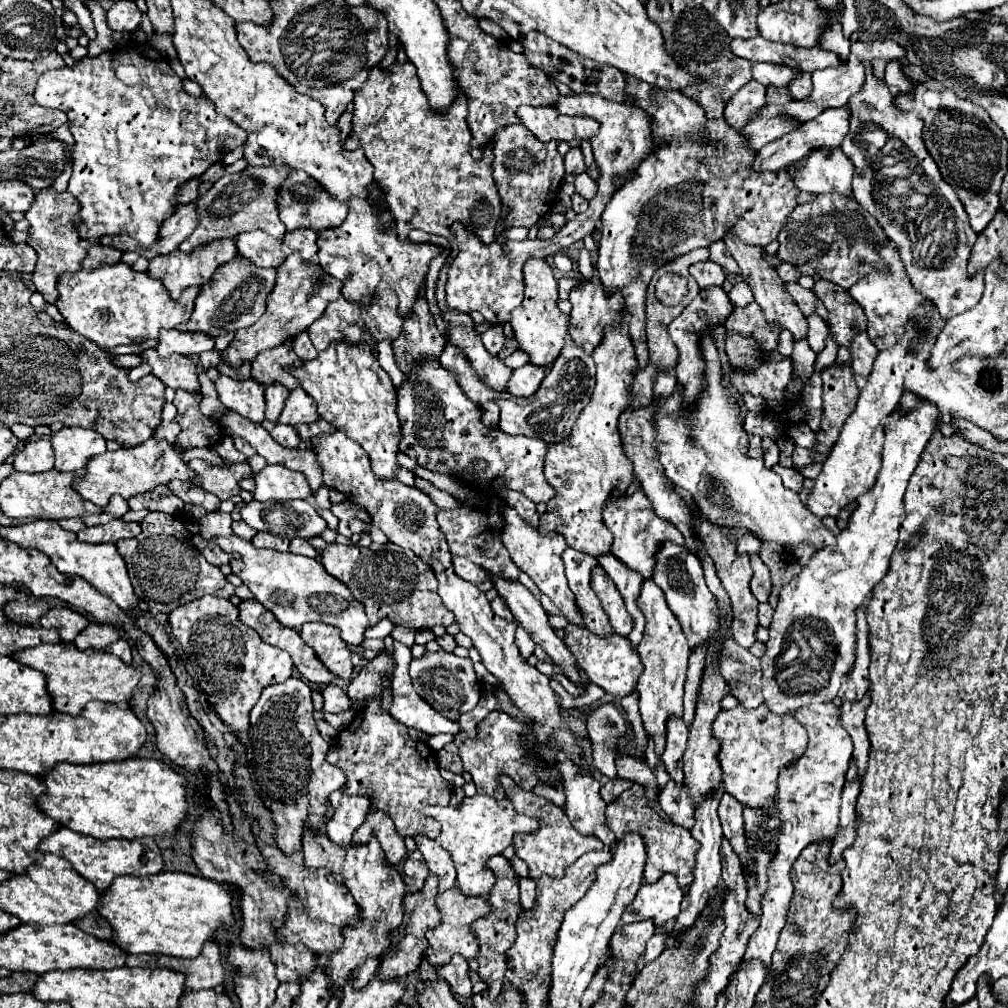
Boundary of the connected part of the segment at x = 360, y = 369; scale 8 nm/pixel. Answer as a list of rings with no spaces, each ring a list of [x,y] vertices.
[[[331,342],[327,350],[301,368],[287,368],[301,384],[301,388],[317,402],[319,416],[331,422],[337,430],[343,430],[351,440],[363,446],[371,458],[371,466],[377,478],[395,480],[401,440],[401,422],[397,416],[397,390],[391,384],[387,372],[379,366],[377,356],[369,344]]]

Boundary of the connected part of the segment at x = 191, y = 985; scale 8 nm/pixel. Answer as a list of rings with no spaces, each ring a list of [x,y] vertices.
[[[207,942],[201,950],[201,954],[193,960],[185,958],[171,958],[165,956],[161,966],[171,968],[175,972],[183,972],[187,976],[187,990],[209,990],[209,988],[219,988],[225,982],[225,968],[223,968],[223,958],[217,942]]]

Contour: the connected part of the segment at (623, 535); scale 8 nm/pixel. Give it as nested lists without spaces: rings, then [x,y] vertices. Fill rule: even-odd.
[[[615,488],[615,494],[609,498],[609,502],[607,502],[605,510],[603,510],[603,520],[605,520],[607,528],[615,536],[611,552],[625,566],[637,570],[643,578],[653,576],[653,564],[655,564],[653,554],[657,552],[661,542],[671,540],[675,544],[685,544],[685,538],[679,534],[679,530],[675,530],[675,526],[671,526],[671,522],[663,522],[663,518],[659,518],[655,514],[655,510],[651,510],[651,502],[643,494],[643,488],[637,488],[635,494],[631,494],[631,496],[625,496]]]

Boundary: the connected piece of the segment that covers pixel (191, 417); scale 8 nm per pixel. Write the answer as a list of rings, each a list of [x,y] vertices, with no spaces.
[[[177,390],[173,404],[177,406],[175,422],[181,426],[181,432],[177,436],[179,448],[191,450],[191,448],[213,446],[223,436],[219,424],[213,422],[209,416],[201,414],[197,396],[185,390]]]

